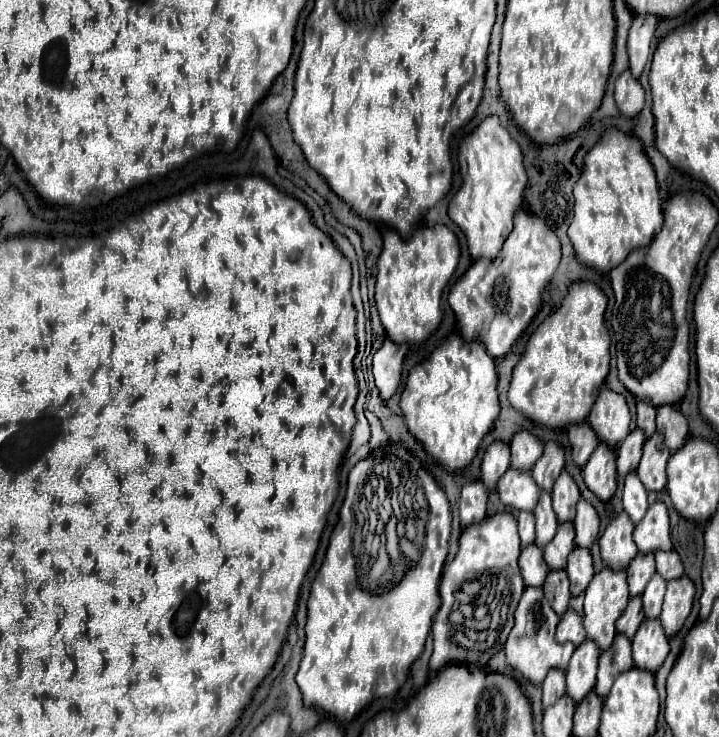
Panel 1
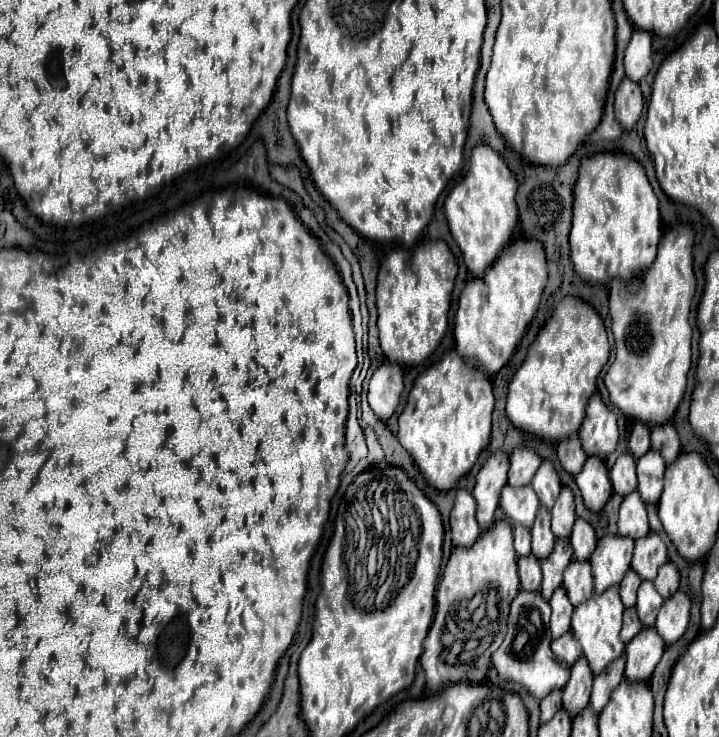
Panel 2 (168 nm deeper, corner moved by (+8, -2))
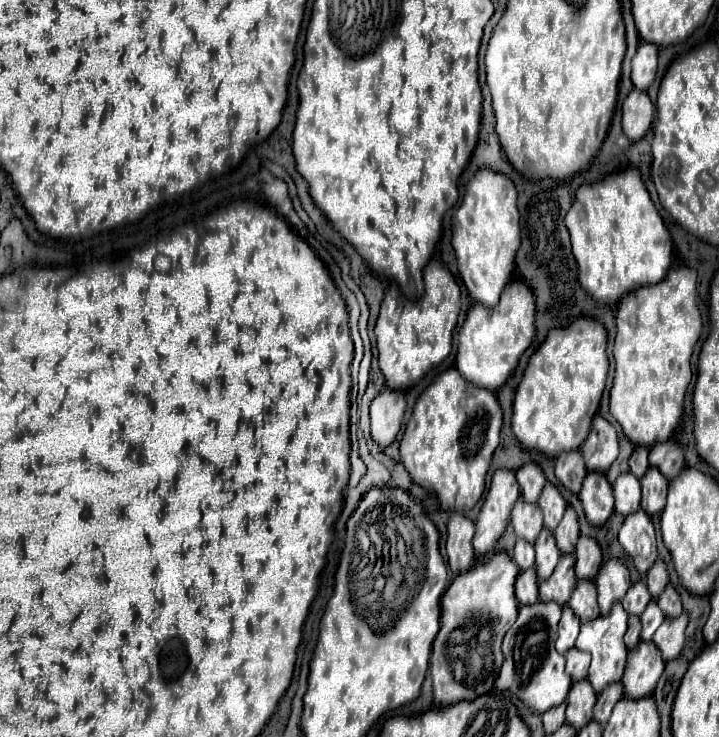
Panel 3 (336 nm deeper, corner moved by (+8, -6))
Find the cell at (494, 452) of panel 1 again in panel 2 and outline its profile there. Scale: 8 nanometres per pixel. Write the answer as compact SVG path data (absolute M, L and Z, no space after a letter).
M505 452L491 454L477 474L477 484L473 496L477 500L477 522L481 530L489 530L493 524L493 514L499 504L499 492L507 484L509 456Z

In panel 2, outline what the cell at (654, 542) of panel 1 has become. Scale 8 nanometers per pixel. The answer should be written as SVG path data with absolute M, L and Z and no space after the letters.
M649 532L645 538L635 540L631 568L643 578L653 580L657 576L657 568L667 560L667 550L657 532Z

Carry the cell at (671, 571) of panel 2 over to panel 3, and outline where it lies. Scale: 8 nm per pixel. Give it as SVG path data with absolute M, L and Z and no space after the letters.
M667 584L667 590L661 594L661 598L657 598L657 604L663 610L665 618L677 618L683 612L681 598L679 598L677 590L671 584Z

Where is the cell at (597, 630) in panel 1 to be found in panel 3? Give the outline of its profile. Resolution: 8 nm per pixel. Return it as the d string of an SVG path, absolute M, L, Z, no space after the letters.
M621 604L613 606L609 616L599 616L597 620L585 622L581 626L581 634L577 638L575 648L591 654L591 666L589 666L587 680L593 686L595 694L601 694L605 686L619 682L621 676L623 676L623 668L625 668L625 662L627 662L627 646L623 642L625 630L627 630L627 612Z

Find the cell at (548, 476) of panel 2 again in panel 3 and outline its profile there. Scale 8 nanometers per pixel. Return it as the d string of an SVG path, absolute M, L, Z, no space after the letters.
M547 484L541 498L539 498L539 508L541 508L543 518L545 518L545 528L553 532L563 518L567 502L563 500L563 496L559 494L559 490L553 484Z

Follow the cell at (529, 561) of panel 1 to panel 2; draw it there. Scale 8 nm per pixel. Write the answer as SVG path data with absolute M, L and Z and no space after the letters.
M533 554L521 556L517 562L519 568L519 580L521 580L521 590L527 592L537 592L541 586L541 568L539 560Z

